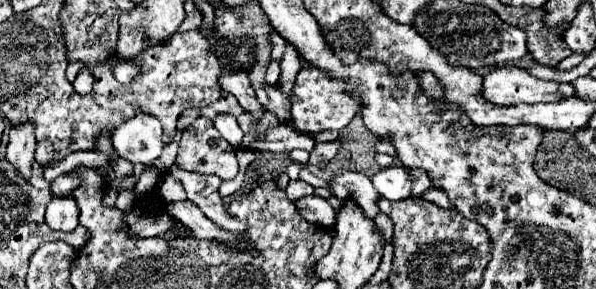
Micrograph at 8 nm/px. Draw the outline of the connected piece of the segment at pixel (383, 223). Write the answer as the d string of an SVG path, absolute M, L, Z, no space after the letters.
M378 214L374 218L374 224L378 224L376 228L380 230L382 238L384 238L384 266L388 266L388 260L392 260L392 220L386 214Z

